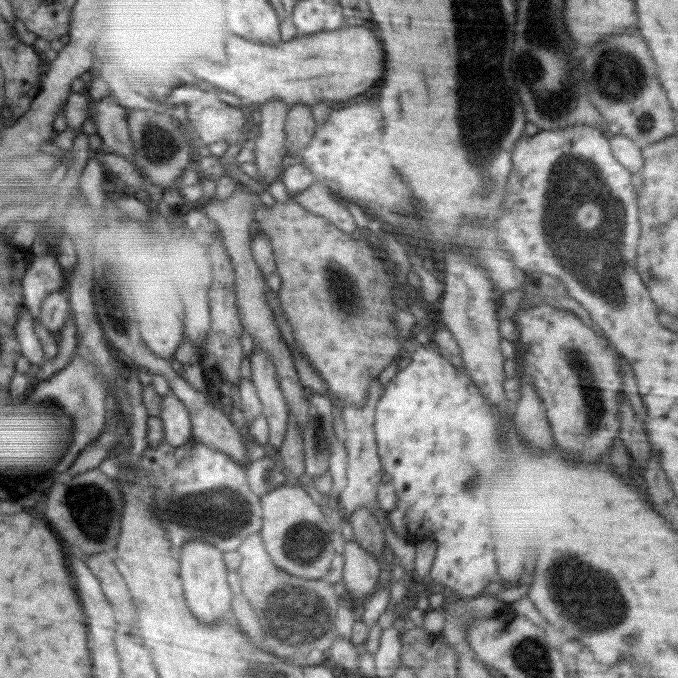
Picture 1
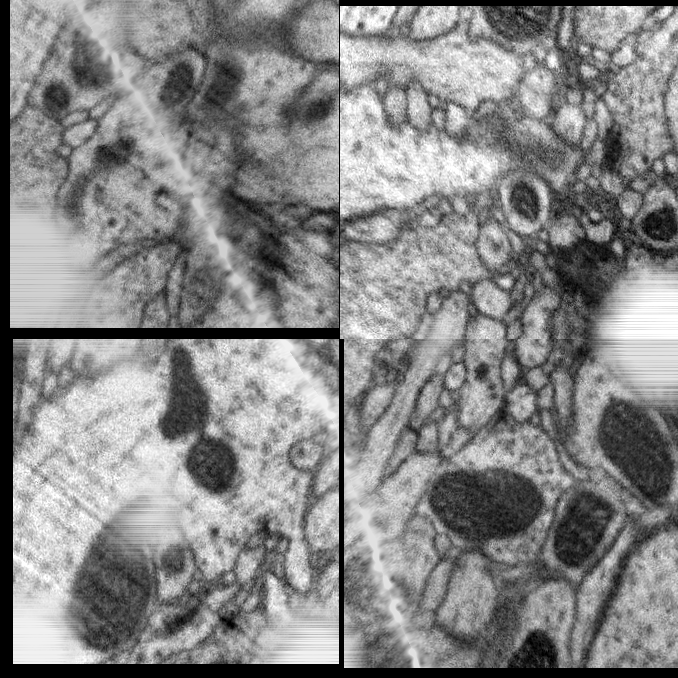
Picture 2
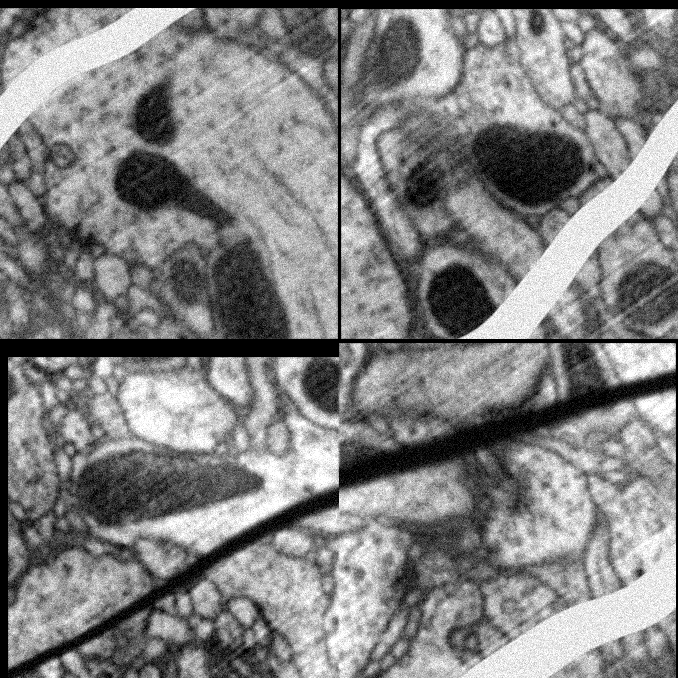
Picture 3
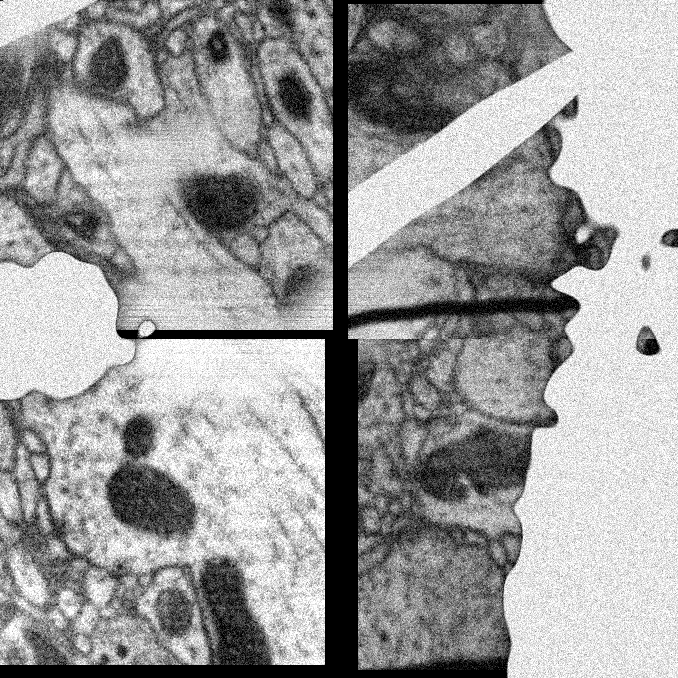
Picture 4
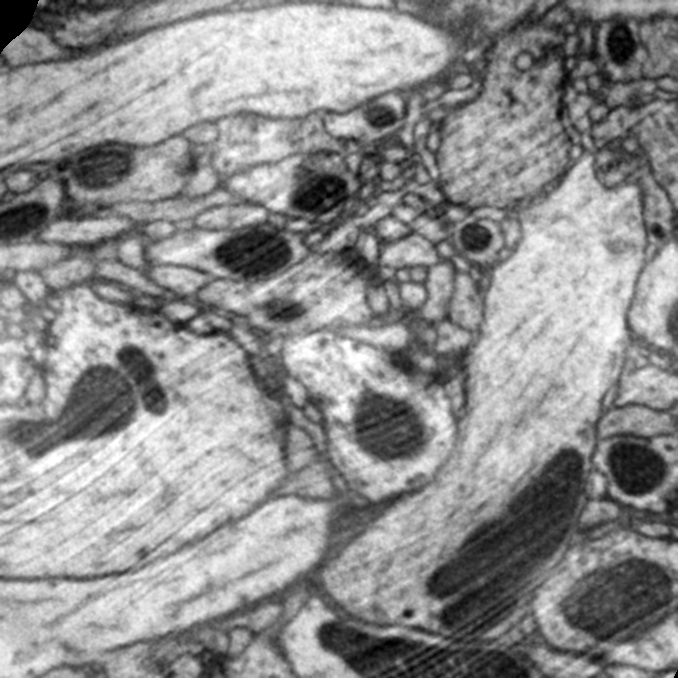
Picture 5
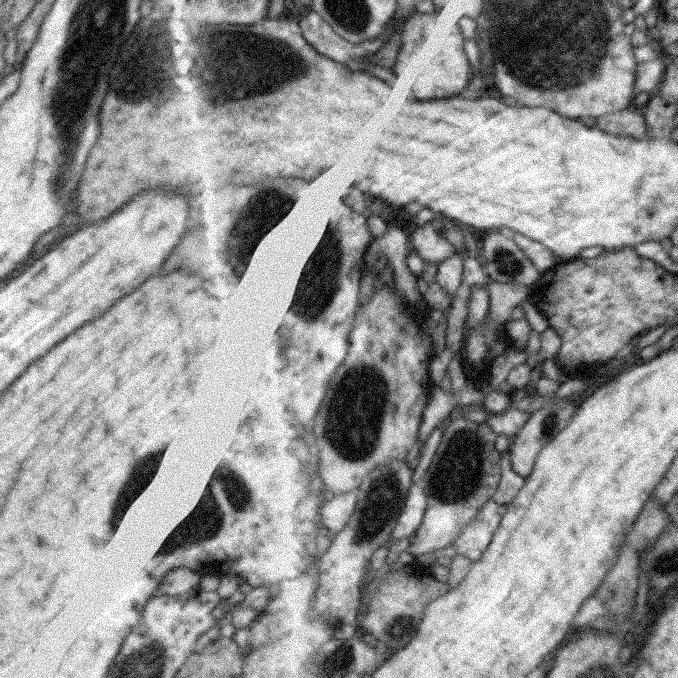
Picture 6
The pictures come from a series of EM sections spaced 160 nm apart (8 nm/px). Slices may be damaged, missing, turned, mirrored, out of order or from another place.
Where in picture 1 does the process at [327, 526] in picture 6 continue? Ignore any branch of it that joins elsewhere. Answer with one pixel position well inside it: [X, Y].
[360, 572]

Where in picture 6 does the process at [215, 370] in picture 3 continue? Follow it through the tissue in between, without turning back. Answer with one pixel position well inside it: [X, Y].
[438, 69]

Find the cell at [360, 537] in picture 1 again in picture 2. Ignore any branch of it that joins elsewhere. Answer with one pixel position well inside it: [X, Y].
[325, 476]

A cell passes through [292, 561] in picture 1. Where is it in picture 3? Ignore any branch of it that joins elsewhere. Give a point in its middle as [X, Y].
[602, 131]

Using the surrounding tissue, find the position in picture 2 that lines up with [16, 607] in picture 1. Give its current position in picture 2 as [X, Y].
[652, 634]

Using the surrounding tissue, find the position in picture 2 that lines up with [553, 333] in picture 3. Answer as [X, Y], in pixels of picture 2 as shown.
[473, 646]

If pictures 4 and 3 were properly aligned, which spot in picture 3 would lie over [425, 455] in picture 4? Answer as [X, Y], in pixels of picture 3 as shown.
[71, 478]

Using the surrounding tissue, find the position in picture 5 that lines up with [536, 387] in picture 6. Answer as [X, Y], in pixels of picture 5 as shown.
[394, 151]

